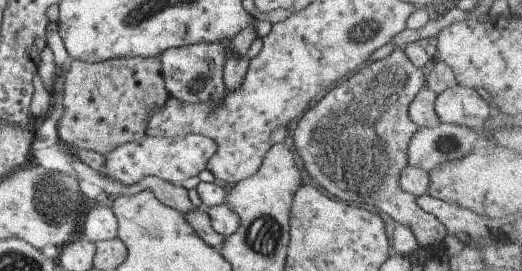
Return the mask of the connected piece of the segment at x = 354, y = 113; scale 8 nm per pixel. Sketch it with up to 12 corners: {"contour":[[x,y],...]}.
{"contour":[[404,46],[344,80],[291,139],[334,198],[427,251],[447,229],[401,190],[425,75]]}

